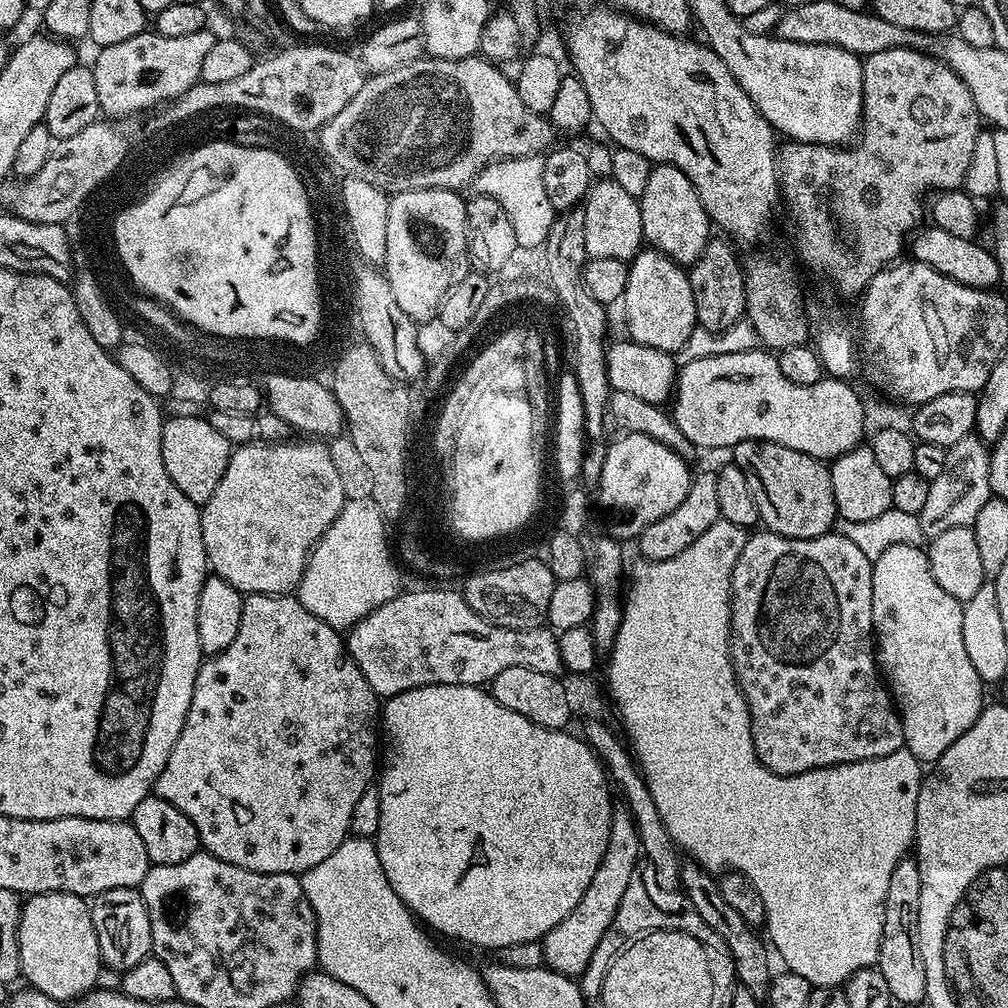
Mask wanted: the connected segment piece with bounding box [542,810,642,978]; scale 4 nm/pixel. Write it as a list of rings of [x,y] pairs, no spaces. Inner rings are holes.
[[[613,811],[610,842],[606,846],[603,860],[598,866],[598,874],[594,874],[594,882],[590,882],[590,886],[586,886],[586,894],[582,894],[582,902],[578,902],[578,906],[574,906],[571,914],[558,926],[554,926],[554,930],[550,930],[542,941],[544,956],[548,959],[545,960],[547,967],[551,968],[553,972],[562,972],[565,976],[572,978],[584,971],[594,952],[594,946],[598,944],[602,934],[606,934],[606,930],[612,926],[612,919],[618,910],[618,902],[622,902],[622,894],[626,894],[626,886],[634,878],[635,872],[632,871],[636,868],[636,859],[640,860],[641,856],[639,836],[636,833],[634,821],[627,811]]]

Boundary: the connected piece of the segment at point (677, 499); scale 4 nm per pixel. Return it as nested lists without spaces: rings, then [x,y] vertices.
[[[640,432],[620,434],[613,444],[607,445],[598,473],[600,504],[620,515],[622,535],[639,537],[644,528],[682,506],[692,489],[694,472],[688,469],[687,462],[678,453],[675,447],[668,447]]]

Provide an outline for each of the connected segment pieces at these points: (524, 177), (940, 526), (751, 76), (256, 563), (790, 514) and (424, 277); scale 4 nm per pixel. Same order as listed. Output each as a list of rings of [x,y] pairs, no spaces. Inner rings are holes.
[[[523,156],[518,160],[502,160],[498,166],[487,169],[483,175],[483,193],[496,197],[498,203],[506,210],[510,222],[514,226],[516,243],[522,247],[538,247],[547,241],[552,223],[556,221],[558,212],[552,207],[547,197],[543,182],[544,161],[540,156]]]
[[[973,434],[958,438],[958,442],[954,442],[954,446],[948,449],[946,470],[942,470],[938,478],[931,480],[926,506],[922,506],[918,517],[918,532],[921,537],[933,538],[946,530],[972,526],[982,506],[994,496],[988,477],[990,454],[984,448],[985,443]]]
[[[744,31],[741,38],[742,54],[723,53],[726,66],[730,74],[734,74],[738,86],[746,90],[754,106],[781,137],[789,136],[796,144],[847,145],[847,140],[855,132],[857,135],[862,128],[864,66],[861,57],[836,45],[803,44],[786,40],[772,44],[772,39],[771,35],[755,36]]]
[[[252,438],[233,447],[218,490],[202,505],[202,542],[211,571],[242,594],[261,592],[267,596],[283,596],[295,593],[312,549],[344,508],[344,480],[331,450],[324,445],[327,443],[316,438],[300,439],[304,440],[267,444]]]
[[[747,440],[738,442],[730,452],[731,463],[746,474],[746,483],[750,486],[750,494],[754,494],[754,502],[758,502],[758,514],[763,527],[779,536],[795,540],[809,540],[829,535],[838,519],[834,502],[834,486],[829,465],[823,460],[815,460],[810,454],[802,454],[798,450],[790,450],[790,446],[775,444],[769,440]]]
[[[412,188],[408,192],[395,193],[387,201],[384,272],[388,276],[394,302],[398,302],[400,309],[417,321],[428,320],[431,316],[433,319],[450,286],[462,282],[470,271],[468,205],[465,197],[460,195],[459,191],[451,188]]]

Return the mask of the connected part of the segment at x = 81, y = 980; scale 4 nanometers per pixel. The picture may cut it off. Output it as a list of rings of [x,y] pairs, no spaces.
[[[38,892],[29,895],[23,901],[16,925],[16,949],[20,952],[20,976],[28,979],[35,991],[67,1002],[72,999],[75,1001],[97,987],[96,979],[102,973],[102,961],[98,950],[98,934],[94,934],[92,909],[85,897],[69,892]]]

